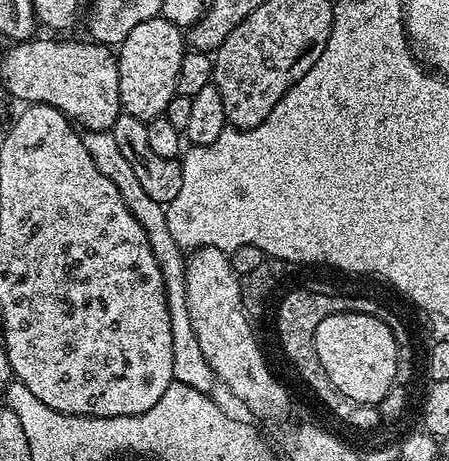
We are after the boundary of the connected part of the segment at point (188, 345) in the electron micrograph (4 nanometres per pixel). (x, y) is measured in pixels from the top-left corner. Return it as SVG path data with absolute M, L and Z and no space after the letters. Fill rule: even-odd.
M86 131L83 139L87 146L87 154L91 154L91 162L99 166L99 174L103 174L103 178L111 178L111 182L115 182L119 194L123 194L123 202L127 202L127 210L131 210L139 226L143 226L147 234L147 242L151 242L151 254L155 254L155 262L163 274L167 314L171 314L171 366L174 381L194 387L201 392L212 393L215 377L207 358L203 358L199 338L195 338L195 328L191 326L191 314L187 314L186 259L183 257L183 249L175 242L175 238L171 238L171 230L167 230L166 205L155 202L155 198L144 192L139 177L131 171L127 158L123 158L112 131Z

